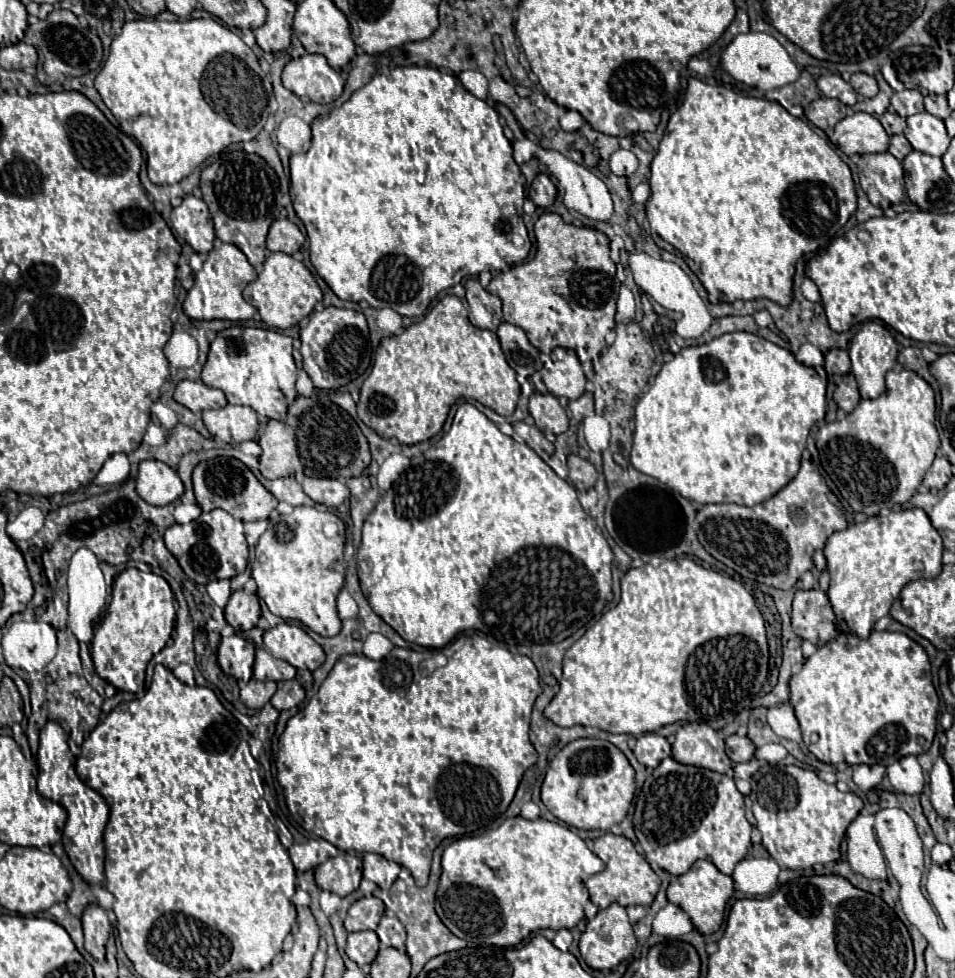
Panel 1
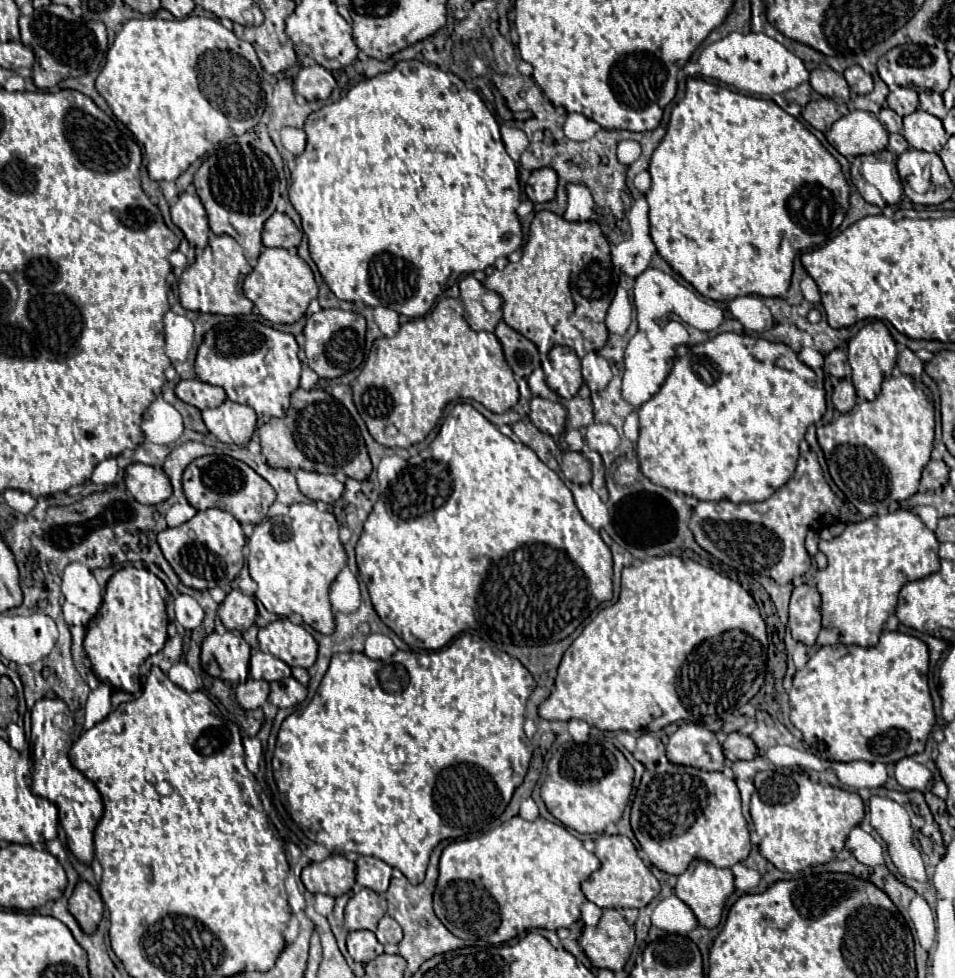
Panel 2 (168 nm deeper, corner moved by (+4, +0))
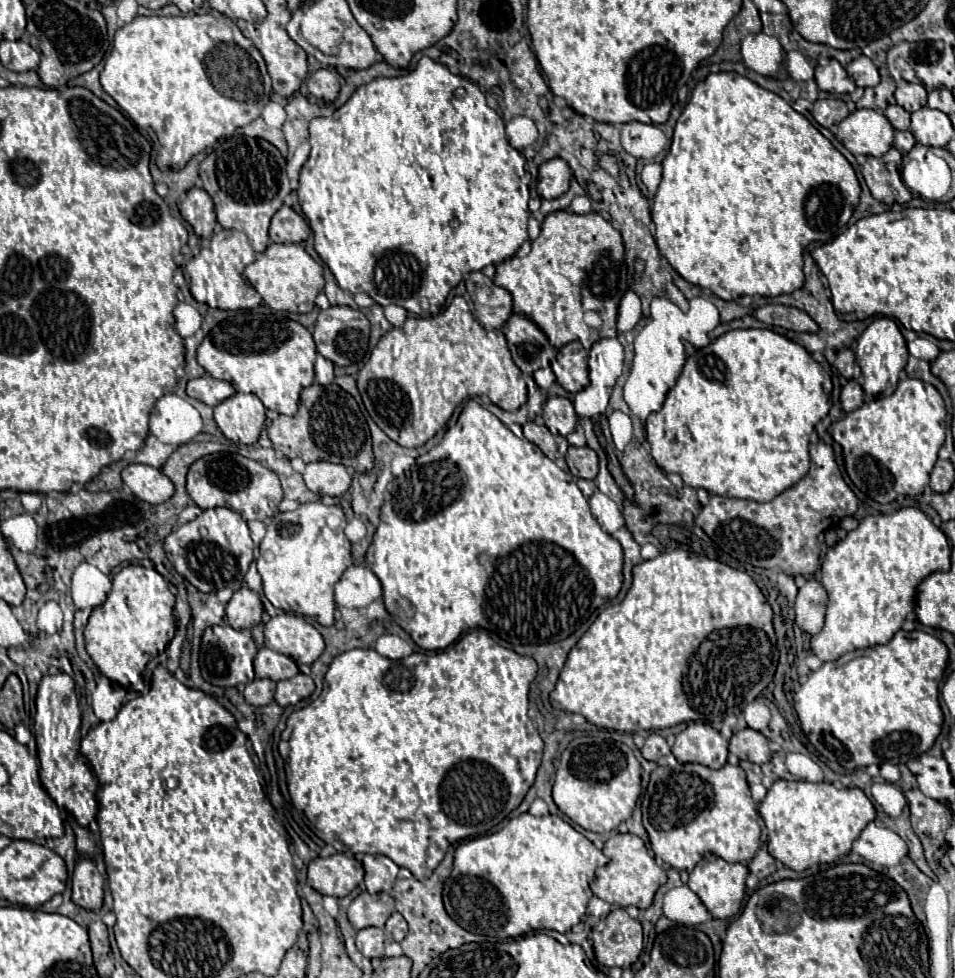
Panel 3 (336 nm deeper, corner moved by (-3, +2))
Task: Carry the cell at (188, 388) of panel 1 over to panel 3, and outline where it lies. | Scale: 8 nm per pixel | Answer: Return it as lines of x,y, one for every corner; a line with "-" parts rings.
200,376
200,378
194,378
188,382
188,388
186,388
188,396
190,398
196,398
208,406
216,406
220,404
222,400
230,398
236,390
230,382
226,380
216,380
212,376

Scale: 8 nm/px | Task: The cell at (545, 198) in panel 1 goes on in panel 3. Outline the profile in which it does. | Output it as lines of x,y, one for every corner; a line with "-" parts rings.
552,158
540,164
538,168
538,194
546,200
558,198
568,190
570,184
570,166
562,158

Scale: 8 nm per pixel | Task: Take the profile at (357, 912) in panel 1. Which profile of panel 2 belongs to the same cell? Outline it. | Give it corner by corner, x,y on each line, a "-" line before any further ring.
363,888
353,894
345,906
345,930
371,930
385,916
387,902
373,890

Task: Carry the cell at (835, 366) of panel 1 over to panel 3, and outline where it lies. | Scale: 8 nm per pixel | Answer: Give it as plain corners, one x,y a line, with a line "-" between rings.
840,350
836,354
836,360
834,360
834,370
848,378
848,380
860,380
862,374
860,374
860,368
858,368
858,362
856,362
856,356
852,350

